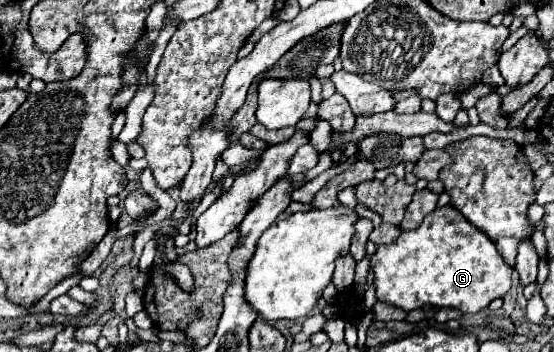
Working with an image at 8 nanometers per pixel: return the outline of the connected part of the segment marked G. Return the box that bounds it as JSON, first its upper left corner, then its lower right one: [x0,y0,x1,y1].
[371,205,511,313]

